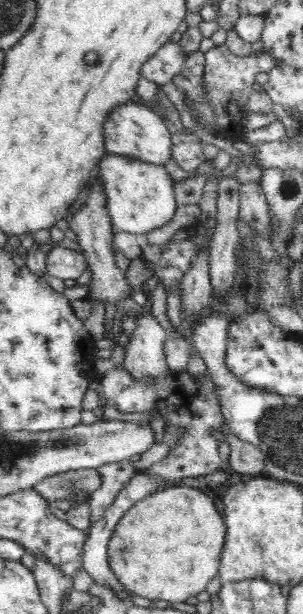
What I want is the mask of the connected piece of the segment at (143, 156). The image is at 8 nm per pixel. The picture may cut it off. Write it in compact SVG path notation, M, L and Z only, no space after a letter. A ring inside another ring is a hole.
M133 102L117 104L107 115L103 134L108 152L159 165L164 165L172 157L171 132L162 118L145 105Z

